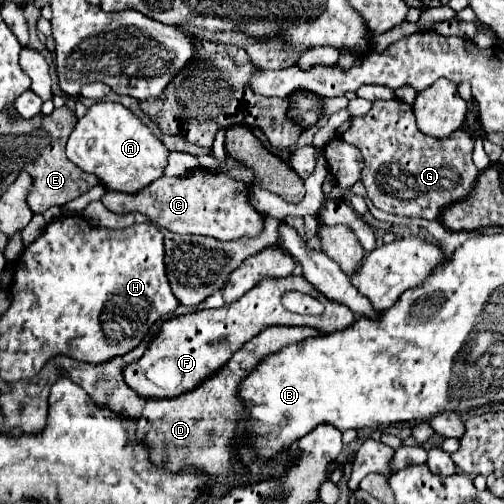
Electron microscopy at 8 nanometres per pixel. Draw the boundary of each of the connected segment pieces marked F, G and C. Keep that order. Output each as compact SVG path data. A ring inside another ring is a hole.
M289 275L285 279L265 279L265 283L259 283L257 287L253 287L253 291L245 293L241 299L237 299L231 305L225 305L221 309L203 309L199 313L191 313L191 315L179 315L173 317L169 321L163 323L159 335L151 341L149 349L145 351L145 355L137 361L125 367L123 375L125 375L125 383L129 383L129 387L133 387L141 397L151 397L151 399L165 399L165 397L177 397L181 393L187 393L191 389L195 389L203 379L207 379L209 375L213 375L215 371L219 371L231 357L235 351L239 351L249 339L253 339L255 335L259 335L263 329L273 327L273 325L307 325L313 327L321 333L333 333L333 331L343 331L347 327L351 327L355 321L355 315L341 303L333 303L327 297L321 297L319 291L315 291L315 287L303 279L303 275ZM303 289L303 293L319 299L325 305L325 313L319 317L299 317L295 313L289 313L283 305L281 305L281 295L287 291L299 291Z
M399 99L373 101L373 107L371 107L371 111L369 111L367 115L363 115L363 117L353 117L353 119L351 119L351 127L343 133L343 139L345 139L347 143L351 143L351 145L357 145L357 147L361 149L363 159L365 159L365 169L363 169L363 173L361 173L361 181L363 181L363 185L365 185L365 189L367 189L367 197L371 199L371 203L373 203L377 209L387 211L387 213L395 213L395 215L403 215L403 217L421 217L421 219L431 219L431 221L433 221L433 219L439 219L439 215L441 215L441 211L447 207L447 203L455 203L455 201L461 201L461 199L469 197L469 193L471 193L471 189L473 189L473 185L475 185L475 179L477 179L477 175L479 175L479 171L475 169L475 165L473 165L473 161L471 161L471 155L473 155L473 139L469 137L469 133L465 133L465 131L459 129L459 131L455 131L449 139L433 139L433 137L429 137L429 135L423 135L423 133L417 129L417 125L415 125L411 105L407 105L407 103L399 101Z
M197 169L187 177L161 177L141 191L141 195L117 195L113 191L101 197L101 203L113 213L139 211L149 217L151 223L165 227L179 235L209 235L221 241L253 237L263 231L263 215L259 215L249 203L249 185L231 179L225 173L213 175L205 169Z

